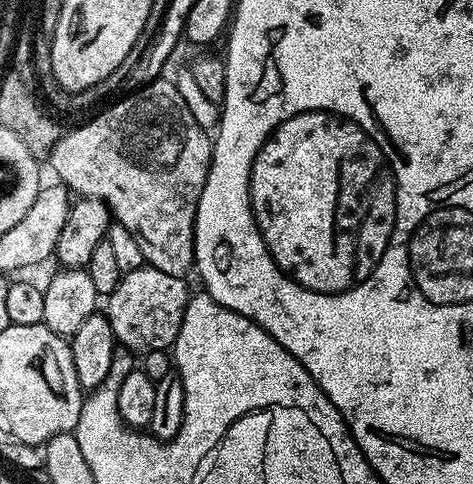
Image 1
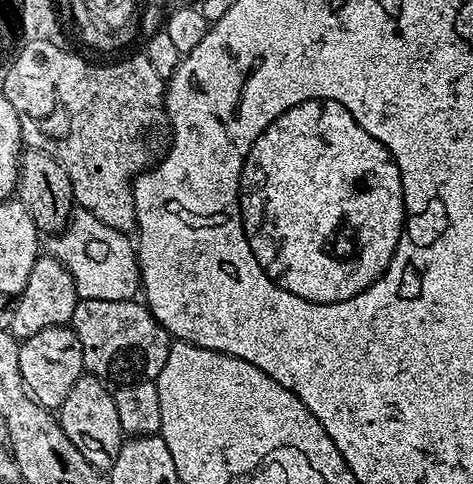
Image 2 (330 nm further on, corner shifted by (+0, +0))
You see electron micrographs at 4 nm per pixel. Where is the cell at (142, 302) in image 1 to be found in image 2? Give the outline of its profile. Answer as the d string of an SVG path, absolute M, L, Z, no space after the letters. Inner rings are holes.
M139 299L118 302L80 300L70 327L82 344L85 369L93 376L115 382L155 380L162 366L166 366L170 347L168 331L152 317L148 305Z

